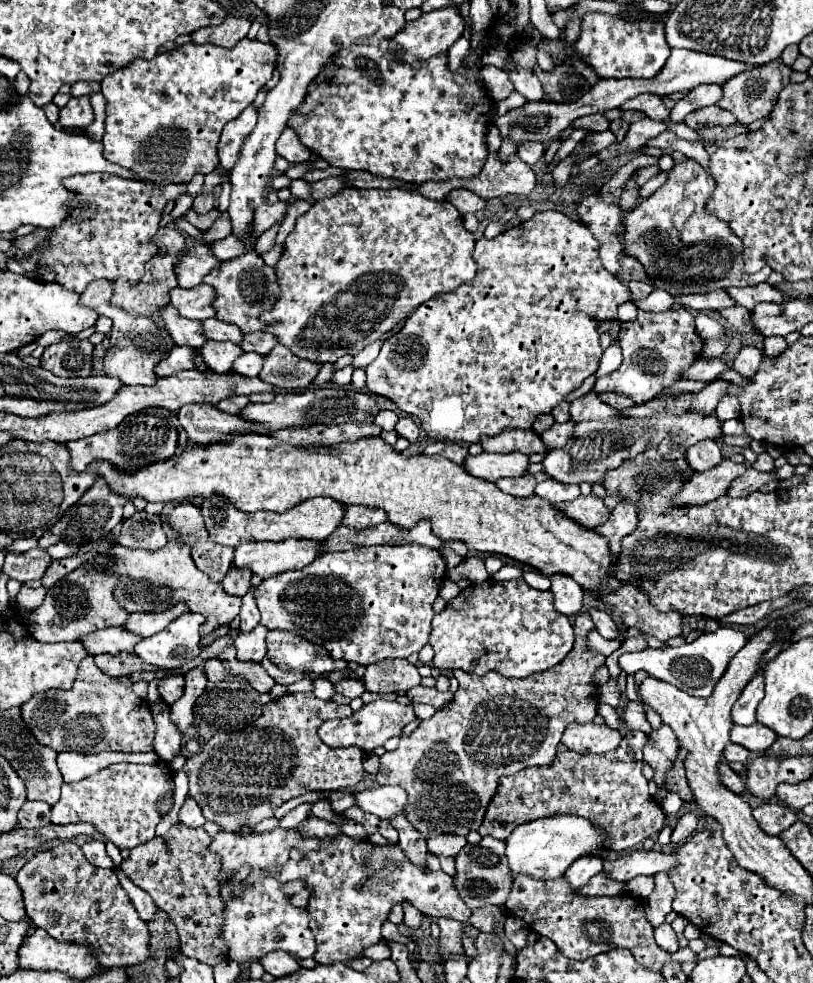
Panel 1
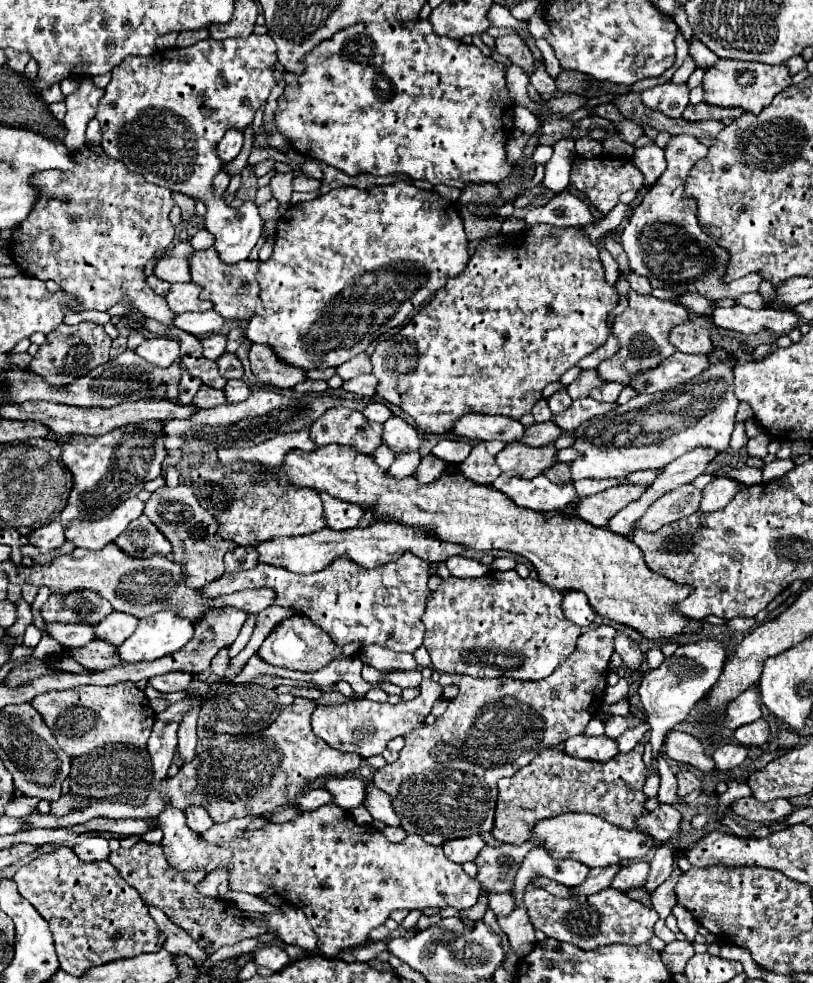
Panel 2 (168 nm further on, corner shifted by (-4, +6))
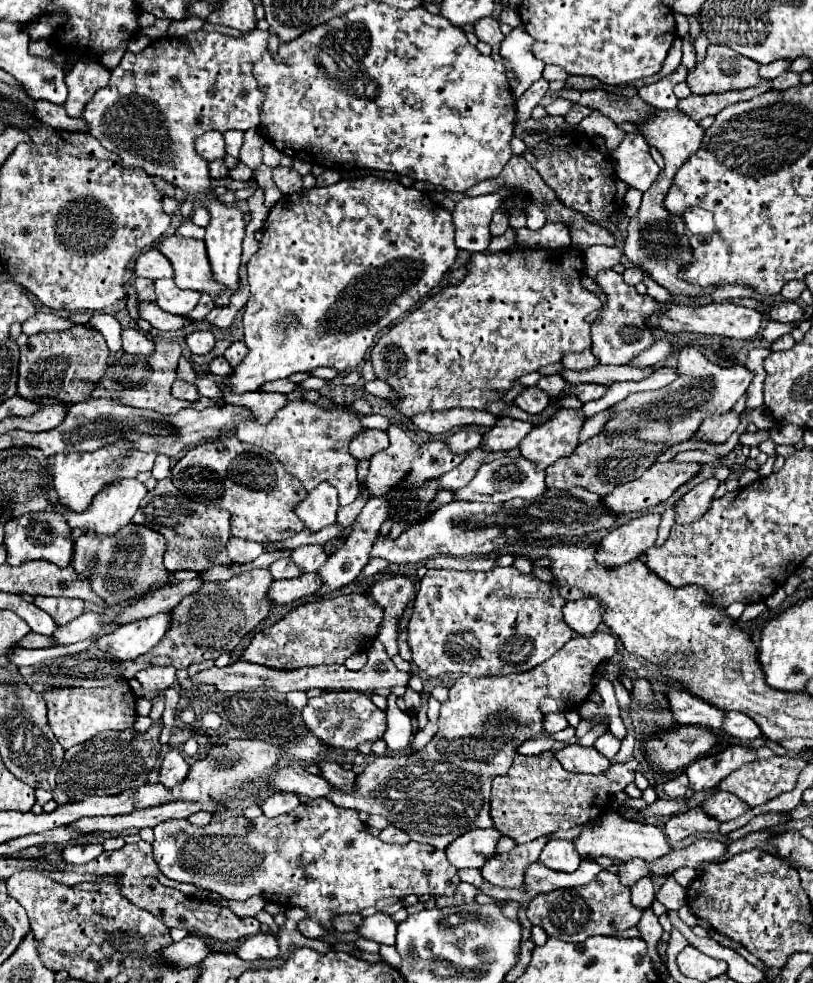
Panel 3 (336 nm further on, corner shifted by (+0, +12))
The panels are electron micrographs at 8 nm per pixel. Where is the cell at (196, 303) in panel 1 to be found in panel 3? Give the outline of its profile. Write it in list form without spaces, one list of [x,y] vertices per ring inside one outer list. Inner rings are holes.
[[[156,280],[154,282],[156,304],[170,314],[188,314],[200,300],[198,292],[180,290],[174,280]]]

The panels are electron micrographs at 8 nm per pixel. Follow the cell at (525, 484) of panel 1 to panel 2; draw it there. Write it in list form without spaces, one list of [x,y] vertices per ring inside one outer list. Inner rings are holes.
[[[556,462],[552,468],[548,468],[548,472],[544,472],[546,478],[550,478],[552,482],[568,482],[570,476],[568,476],[568,464],[566,462]]]

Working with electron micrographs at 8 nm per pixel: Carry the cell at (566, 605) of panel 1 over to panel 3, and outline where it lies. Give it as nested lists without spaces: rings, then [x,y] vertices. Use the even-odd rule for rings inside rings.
[[[580,598],[576,602],[566,602],[564,606],[564,622],[582,636],[590,636],[596,632],[602,622],[602,606],[592,598]]]

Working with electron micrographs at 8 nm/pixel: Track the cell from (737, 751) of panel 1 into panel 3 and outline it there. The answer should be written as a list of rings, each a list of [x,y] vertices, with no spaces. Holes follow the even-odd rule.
[[[728,746],[722,752],[714,752],[698,758],[686,768],[686,776],[690,780],[690,790],[702,792],[716,788],[720,780],[724,780],[732,770],[754,762],[756,758],[770,758],[774,752],[764,746],[758,750],[746,750],[742,746]]]

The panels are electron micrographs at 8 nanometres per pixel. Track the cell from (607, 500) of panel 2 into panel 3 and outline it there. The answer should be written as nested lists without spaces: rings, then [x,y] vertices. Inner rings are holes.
[[[664,462],[664,464],[654,464],[642,478],[636,482],[628,482],[624,486],[616,486],[616,490],[608,496],[604,496],[604,506],[612,510],[614,514],[628,514],[628,512],[646,512],[652,506],[658,506],[660,502],[668,500],[682,484],[692,480],[700,472],[702,464],[696,462]]]

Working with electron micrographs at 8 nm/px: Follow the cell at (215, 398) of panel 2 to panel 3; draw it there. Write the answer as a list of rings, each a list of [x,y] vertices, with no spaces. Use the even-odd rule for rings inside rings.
[[[178,378],[172,382],[172,390],[170,390],[170,392],[172,392],[174,398],[178,398],[178,400],[188,400],[188,402],[194,402],[194,400],[200,398],[194,384],[184,382],[184,380],[178,380]]]

